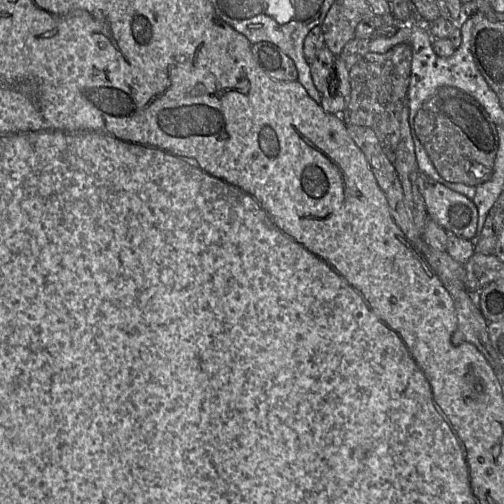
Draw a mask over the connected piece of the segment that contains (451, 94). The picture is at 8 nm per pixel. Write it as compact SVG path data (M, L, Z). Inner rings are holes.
M440 86L418 109L414 129L434 167L445 180L477 186L491 178L499 148L497 125L468 93L452 86Z

